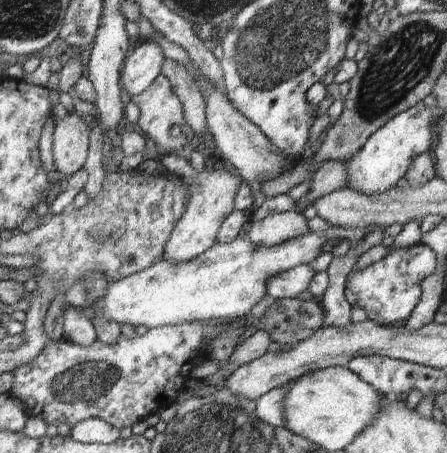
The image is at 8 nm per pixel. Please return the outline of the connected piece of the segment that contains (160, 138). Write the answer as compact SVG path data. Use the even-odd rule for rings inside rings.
M159 75L142 94L134 96L130 101L140 109L140 118L137 123L153 149L160 153L175 153L176 150L184 148L188 142L195 142L196 136L186 123L182 102L173 92L168 78Z

